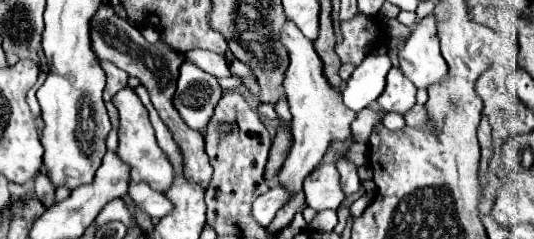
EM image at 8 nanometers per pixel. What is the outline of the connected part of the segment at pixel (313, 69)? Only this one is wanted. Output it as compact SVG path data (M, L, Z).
M286 20L286 26L282 28L282 44L288 50L288 70L284 74L284 90L290 104L290 112L294 114L290 128L292 128L292 150L286 158L282 170L276 174L276 184L286 186L290 190L290 198L294 198L298 192L302 192L304 178L322 162L322 156L326 154L330 140L350 140L352 130L350 124L354 122L356 114L348 110L342 104L342 96L338 90L330 88L322 74L322 62L312 46L312 40L308 40L294 22Z

